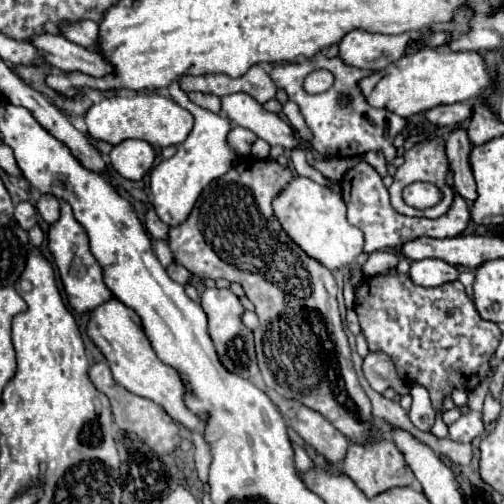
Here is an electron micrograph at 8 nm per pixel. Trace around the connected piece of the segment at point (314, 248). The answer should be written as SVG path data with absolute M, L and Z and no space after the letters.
M294 177L272 201L274 215L282 229L310 257L318 259L330 271L344 269L354 263L364 247L364 233L346 219L346 205L340 193L314 183L308 177Z

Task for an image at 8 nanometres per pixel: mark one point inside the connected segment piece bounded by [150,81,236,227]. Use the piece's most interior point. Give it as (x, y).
(176, 183)

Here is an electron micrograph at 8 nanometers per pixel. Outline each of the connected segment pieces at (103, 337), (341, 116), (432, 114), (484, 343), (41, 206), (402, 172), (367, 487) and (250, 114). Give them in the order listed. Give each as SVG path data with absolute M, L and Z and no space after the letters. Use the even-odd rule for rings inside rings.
M110 299L106 303L102 303L100 307L96 307L94 311L90 311L90 321L88 321L88 327L86 327L86 333L88 337L94 341L94 345L102 351L102 355L106 357L110 369L112 369L112 375L114 379L126 387L130 393L134 395L140 395L140 397L146 397L146 399L152 399L154 403L162 405L164 411L176 421L176 423L182 423L184 427L188 429L196 429L198 427L198 417L192 415L186 405L184 405L184 391L186 391L186 385L182 383L180 375L164 365L154 349L150 347L150 341L146 339L144 331L142 331L142 323L140 323L140 317L130 309L126 307L124 303L120 303L118 299Z
M316 53L312 59L276 65L272 69L270 77L276 83L276 87L282 87L288 93L288 97L298 103L300 113L306 121L306 127L312 131L312 149L316 153L320 153L324 157L358 157L358 155L364 155L366 151L380 149L380 151L384 151L384 155L390 163L396 157L396 149L392 147L392 141L398 133L402 133L406 129L406 119L402 119L386 109L374 109L364 101L364 97L358 89L358 81L370 73L372 71L364 71L364 69L346 65L340 57L328 59L322 53ZM314 69L332 71L336 81L328 91L318 93L318 95L308 95L302 89L302 81Z
M452 103L452 105L436 105L432 109L428 109L426 113L426 121L432 125L456 125L460 121L466 121L472 115L472 103Z
M396 267L358 283L354 311L370 351L386 353L404 383L426 387L436 413L444 411L444 399L454 389L474 389L488 377L490 359L502 337L496 323L480 317L460 281L428 289L412 283L408 273L398 273Z
M42 195L36 203L36 209L46 223L54 223L60 217L60 201L54 195Z
M430 135L426 141L414 145L408 153L404 153L404 163L396 169L396 175L394 175L394 183L390 185L390 199L392 199L392 207L402 213L402 215L410 215L410 217L425 217L429 219L436 219L440 215L444 215L452 203L452 197L454 197L454 189L448 187L444 183L444 177L446 177L446 171L448 171L448 159L446 159L446 153L444 153L444 139L442 137L434 137ZM414 181L426 181L426 183L432 183L440 189L442 193L442 199L438 205L427 209L414 209L414 207L408 207L402 199L402 189Z
M376 437L372 443L366 443L366 445L352 443L348 447L348 455L346 455L344 463L340 465L340 469L348 477L352 477L356 487L362 489L362 493L366 497L376 497L392 487L408 487L414 481L414 473L412 473L412 469L408 469L402 453L396 449L396 445L392 441L380 439L380 437Z
M232 93L222 99L222 111L228 119L240 127L248 127L260 139L268 141L270 145L282 145L284 149L298 149L300 139L296 131L280 119L276 113L268 113L262 105L246 93Z

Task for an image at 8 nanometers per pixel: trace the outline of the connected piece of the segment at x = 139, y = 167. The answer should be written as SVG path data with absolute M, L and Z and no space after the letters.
M126 139L112 149L110 163L122 177L138 181L150 171L154 157L156 157L156 149L148 145L148 141Z

